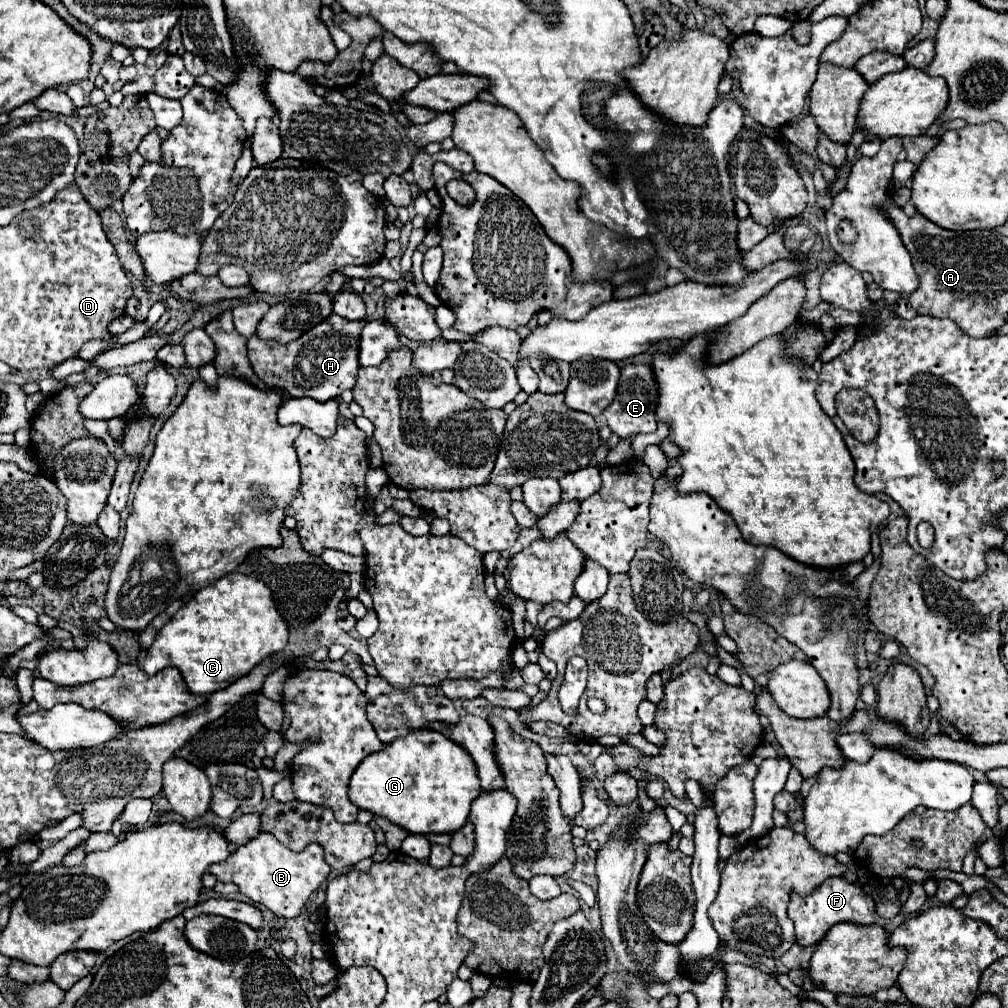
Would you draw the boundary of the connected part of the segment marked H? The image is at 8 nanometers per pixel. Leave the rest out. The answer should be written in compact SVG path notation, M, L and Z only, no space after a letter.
M330 316L324 324L302 334L302 338L280 344L274 340L262 340L258 336L248 338L248 358L254 374L266 382L270 388L288 392L292 398L312 398L318 402L332 400L344 390L352 390L358 374L358 334L364 322L342 320L340 316Z

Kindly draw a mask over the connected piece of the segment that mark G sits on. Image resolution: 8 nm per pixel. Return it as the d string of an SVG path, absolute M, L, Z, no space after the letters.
M418 730L410 732L392 744L384 746L380 752L374 752L370 758L364 758L362 764L354 770L348 784L348 798L360 810L368 810L374 816L384 816L390 822L412 834L450 834L462 828L470 814L470 804L480 794L480 780L474 772L474 762L466 758L466 750L448 740L436 730Z

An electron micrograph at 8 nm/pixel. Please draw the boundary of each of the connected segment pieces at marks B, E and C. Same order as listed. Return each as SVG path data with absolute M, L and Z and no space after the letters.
M262 832L252 838L246 846L238 846L228 860L212 864L208 868L212 876L220 882L232 882L238 890L256 904L266 906L278 918L296 918L306 900L330 874L330 866L324 862L324 852L320 844L308 844L302 852L292 852L282 846L274 836Z
M628 364L622 368L616 398L610 404L610 408L606 408L604 416L614 434L618 434L620 438L630 438L642 432L656 430L656 404L658 404L658 384L652 368L644 364Z
M232 572L228 576L218 578L214 584L200 588L170 618L170 622L158 632L156 640L146 650L146 656L142 660L142 670L146 674L156 674L162 668L174 666L182 672L182 678L188 684L190 692L194 692L198 696L206 696L206 694L226 688L228 684L232 684L234 680L238 680L242 676L246 676L266 656L284 650L286 642L288 642L288 624L280 616L280 612L272 600L270 588L266 588L266 584L262 580L244 576L240 572Z

